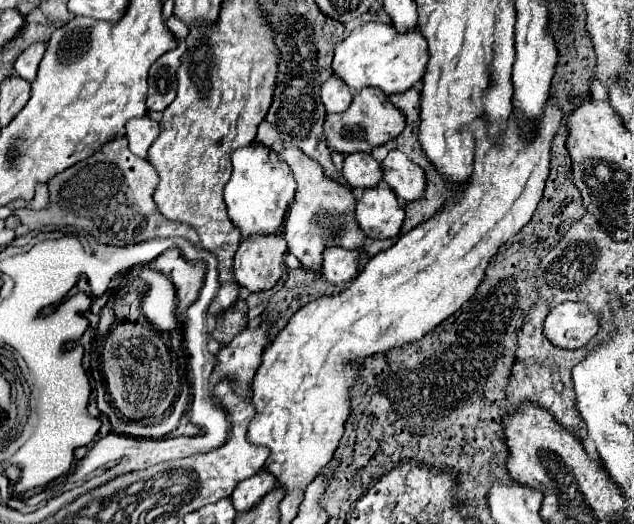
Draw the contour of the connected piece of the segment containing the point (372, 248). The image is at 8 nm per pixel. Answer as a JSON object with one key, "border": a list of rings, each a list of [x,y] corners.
{"border":[[[393,238],[393,240],[365,240],[363,250],[365,250],[367,254],[377,254],[377,252],[393,246],[395,242],[397,242],[397,238]]]}

